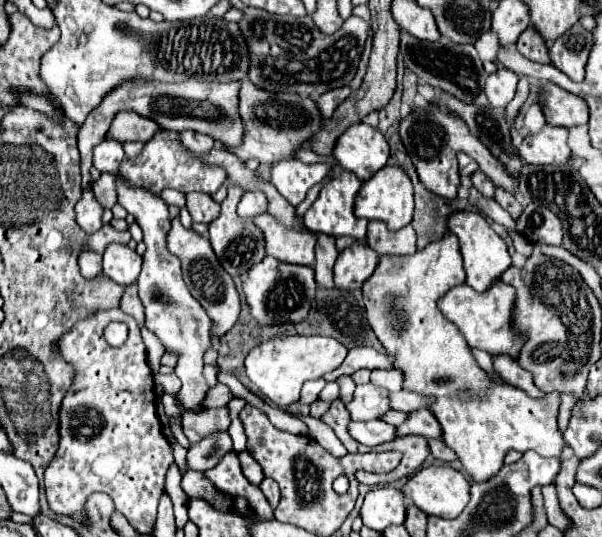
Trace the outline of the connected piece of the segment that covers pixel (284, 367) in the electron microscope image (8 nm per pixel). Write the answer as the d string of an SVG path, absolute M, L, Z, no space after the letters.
M290 335L282 339L270 339L254 347L246 357L246 373L264 397L268 397L278 407L288 407L298 401L300 389L306 381L320 379L328 371L334 371L344 361L346 353L348 349L332 337Z

